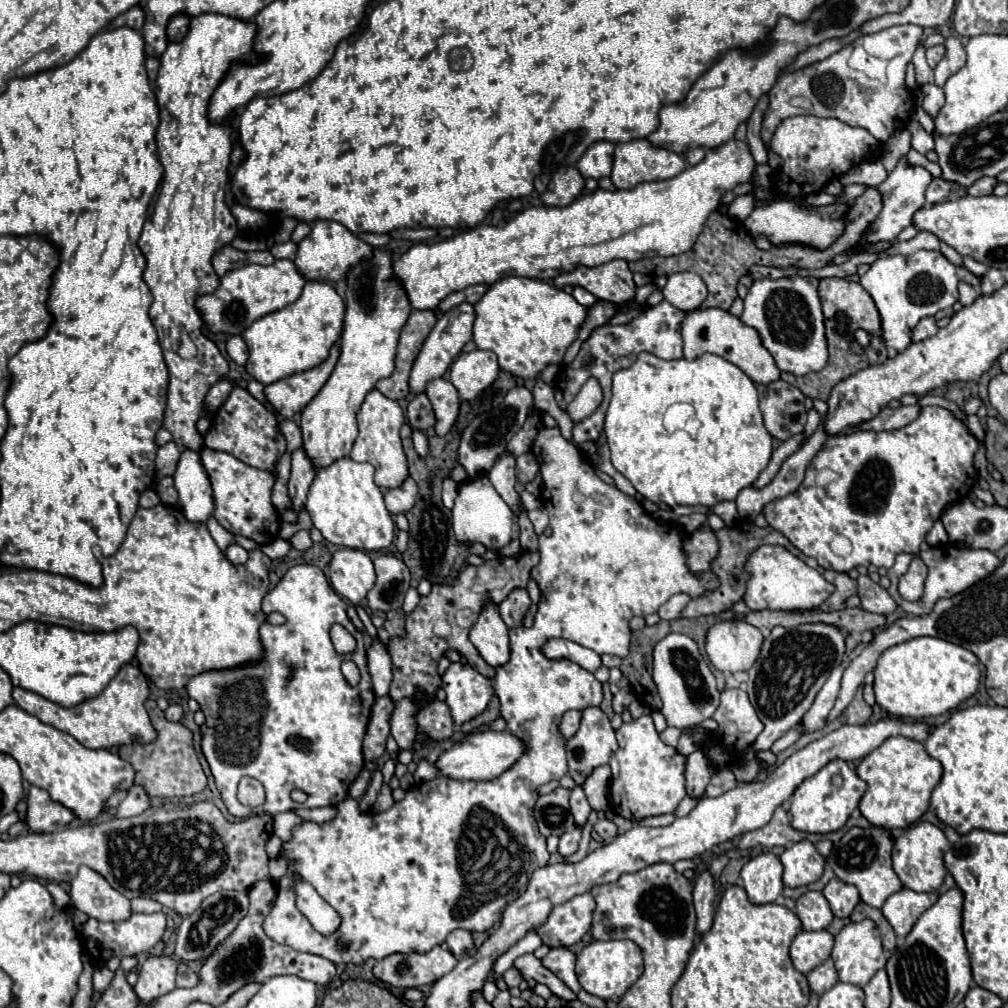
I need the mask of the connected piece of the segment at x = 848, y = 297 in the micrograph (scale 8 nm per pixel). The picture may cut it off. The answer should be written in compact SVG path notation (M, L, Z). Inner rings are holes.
M823 278L819 284L819 296L821 296L823 314L825 314L825 330L827 330L825 336L827 336L827 346L829 346L829 362L821 372L811 372L807 376L793 376L789 372L783 372L781 378L787 380L789 384L795 384L805 396L825 400L829 396L831 388L839 380L845 380L847 376L855 374L857 370L863 370L867 366L881 364L883 360L887 360L887 348L883 342L881 316L877 312L877 306L859 282L847 282L843 278ZM859 328L863 328L865 332L871 334L871 346L865 348L863 352L853 352L853 348L851 348L853 332Z

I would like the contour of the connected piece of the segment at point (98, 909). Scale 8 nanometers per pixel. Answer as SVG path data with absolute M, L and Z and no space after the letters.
M83 866L69 882L69 896L77 910L99 922L125 922L131 918L131 902L111 888L103 876Z

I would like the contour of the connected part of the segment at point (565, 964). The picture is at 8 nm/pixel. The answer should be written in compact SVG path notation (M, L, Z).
M553 948L543 958L543 966L549 968L555 976L559 976L575 994L581 990L575 976L575 954L569 948Z

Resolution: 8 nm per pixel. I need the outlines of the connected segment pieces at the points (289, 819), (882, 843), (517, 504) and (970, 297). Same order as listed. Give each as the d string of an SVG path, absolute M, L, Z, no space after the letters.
M295 812L275 814L273 820L275 820L275 828L273 828L273 832L275 832L281 840L289 840L289 836L291 836L291 828L293 828L295 824L301 824L301 822L303 822Z
M851 828L841 840L839 844L833 848L833 852L829 854L827 862L833 868L837 880L851 884L859 890L861 900L873 908L881 908L883 902L897 890L903 888L901 880L897 878L897 874L891 868L891 850L893 850L893 834L889 830L883 828Z
M503 456L489 472L489 480L493 488L499 492L499 496L509 504L509 508L519 516L523 510L521 496L515 490L515 458L513 456Z
M959 284L959 302L961 306L971 306L977 298L977 290L971 288L969 284Z

